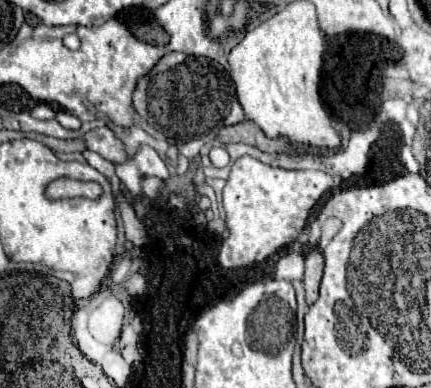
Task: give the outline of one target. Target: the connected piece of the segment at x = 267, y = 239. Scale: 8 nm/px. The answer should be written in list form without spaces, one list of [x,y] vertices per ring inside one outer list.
[[[252,156],[234,162],[224,188],[224,210],[228,236],[220,248],[220,264],[234,268],[238,264],[256,264],[290,246],[308,224],[310,210],[330,190],[332,176],[318,170],[282,170],[262,164]]]

